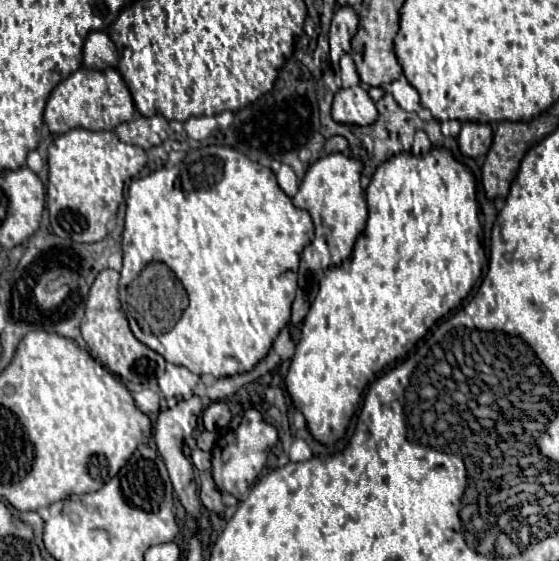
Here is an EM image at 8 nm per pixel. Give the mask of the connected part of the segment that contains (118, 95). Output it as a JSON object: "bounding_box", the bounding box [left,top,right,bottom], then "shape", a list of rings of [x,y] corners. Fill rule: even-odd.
{"bounding_box":[44,67,134,135],"shape":[[[88,67],[76,69],[68,79],[58,83],[50,93],[44,111],[44,123],[56,135],[66,133],[74,127],[84,127],[90,131],[112,131],[118,123],[132,121],[134,117],[134,101],[122,79],[122,75],[114,69],[94,71]]]}

